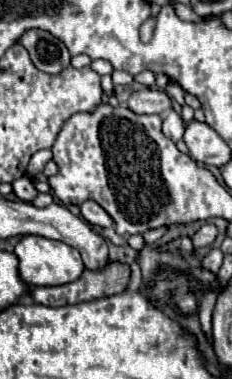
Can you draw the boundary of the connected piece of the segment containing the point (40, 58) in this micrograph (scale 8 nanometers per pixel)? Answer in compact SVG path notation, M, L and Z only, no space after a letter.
M29 30L23 34L21 44L31 56L35 68L47 74L61 74L67 66L71 66L71 54L67 46L51 36L45 30Z

